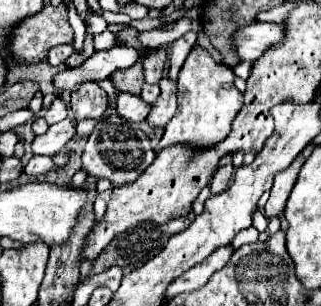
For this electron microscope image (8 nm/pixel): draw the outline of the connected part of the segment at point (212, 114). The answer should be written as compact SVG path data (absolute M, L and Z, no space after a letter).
M199 45L187 55L177 81L177 113L165 125L161 147L189 143L193 147L211 147L227 137L237 111L243 105L243 95L233 85L233 71L225 63L217 63L211 53Z

